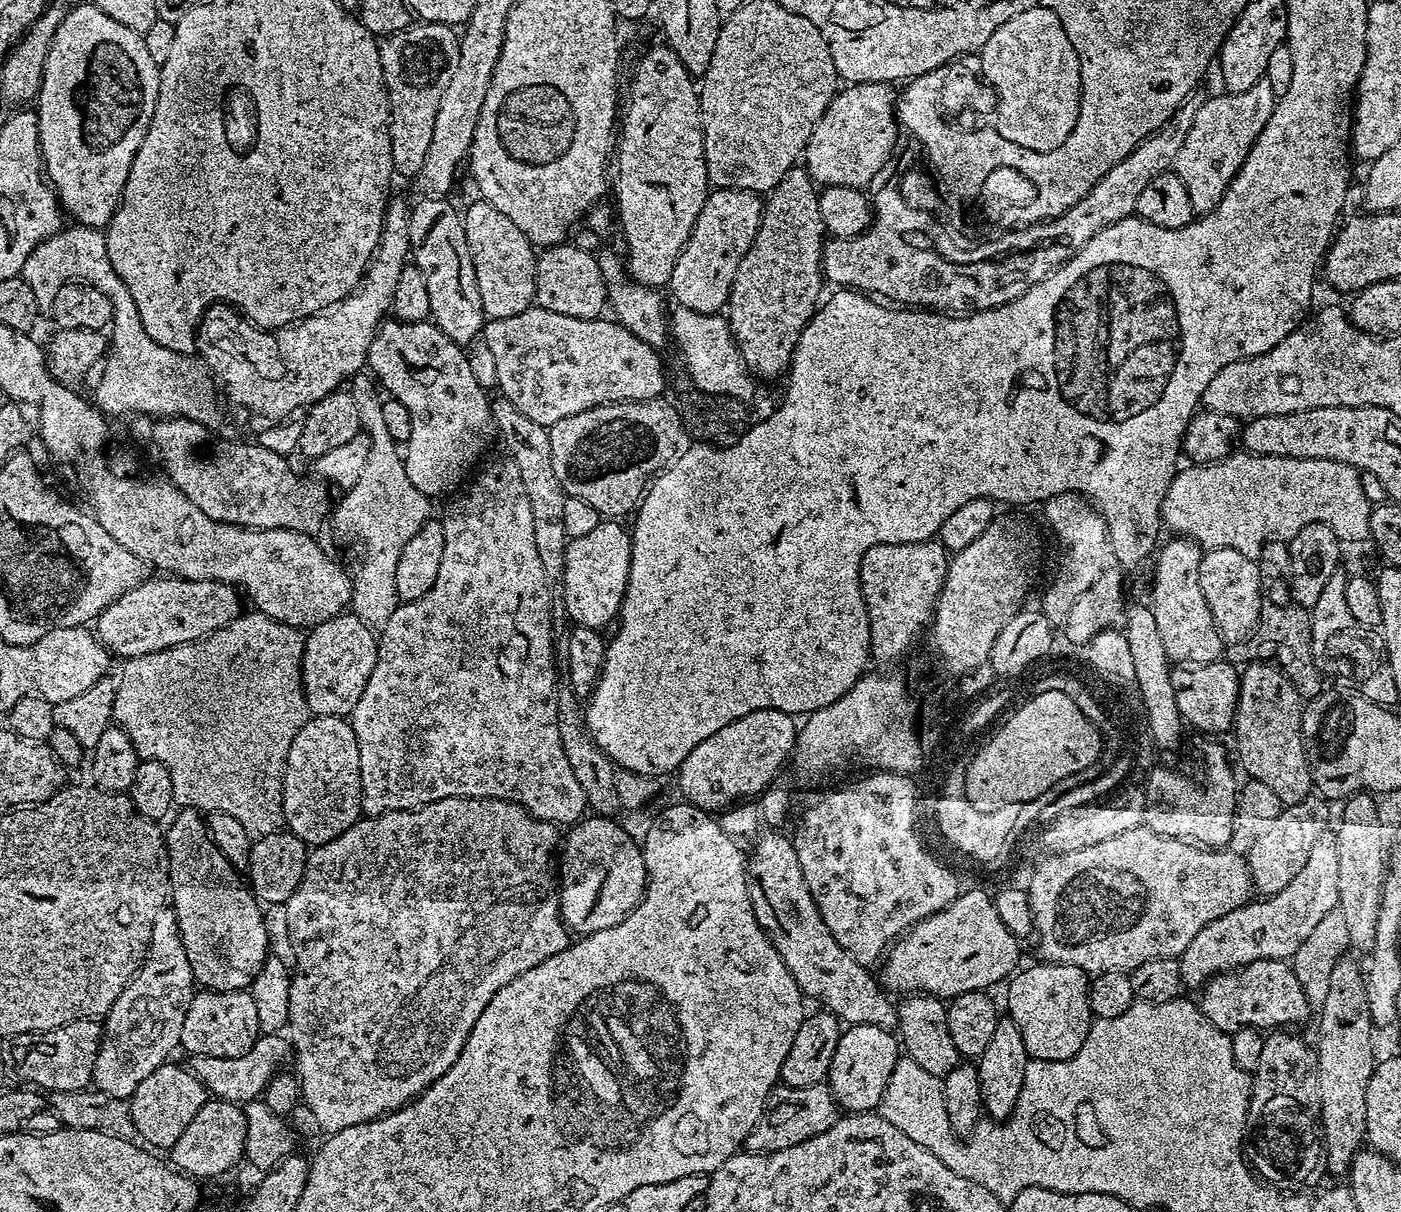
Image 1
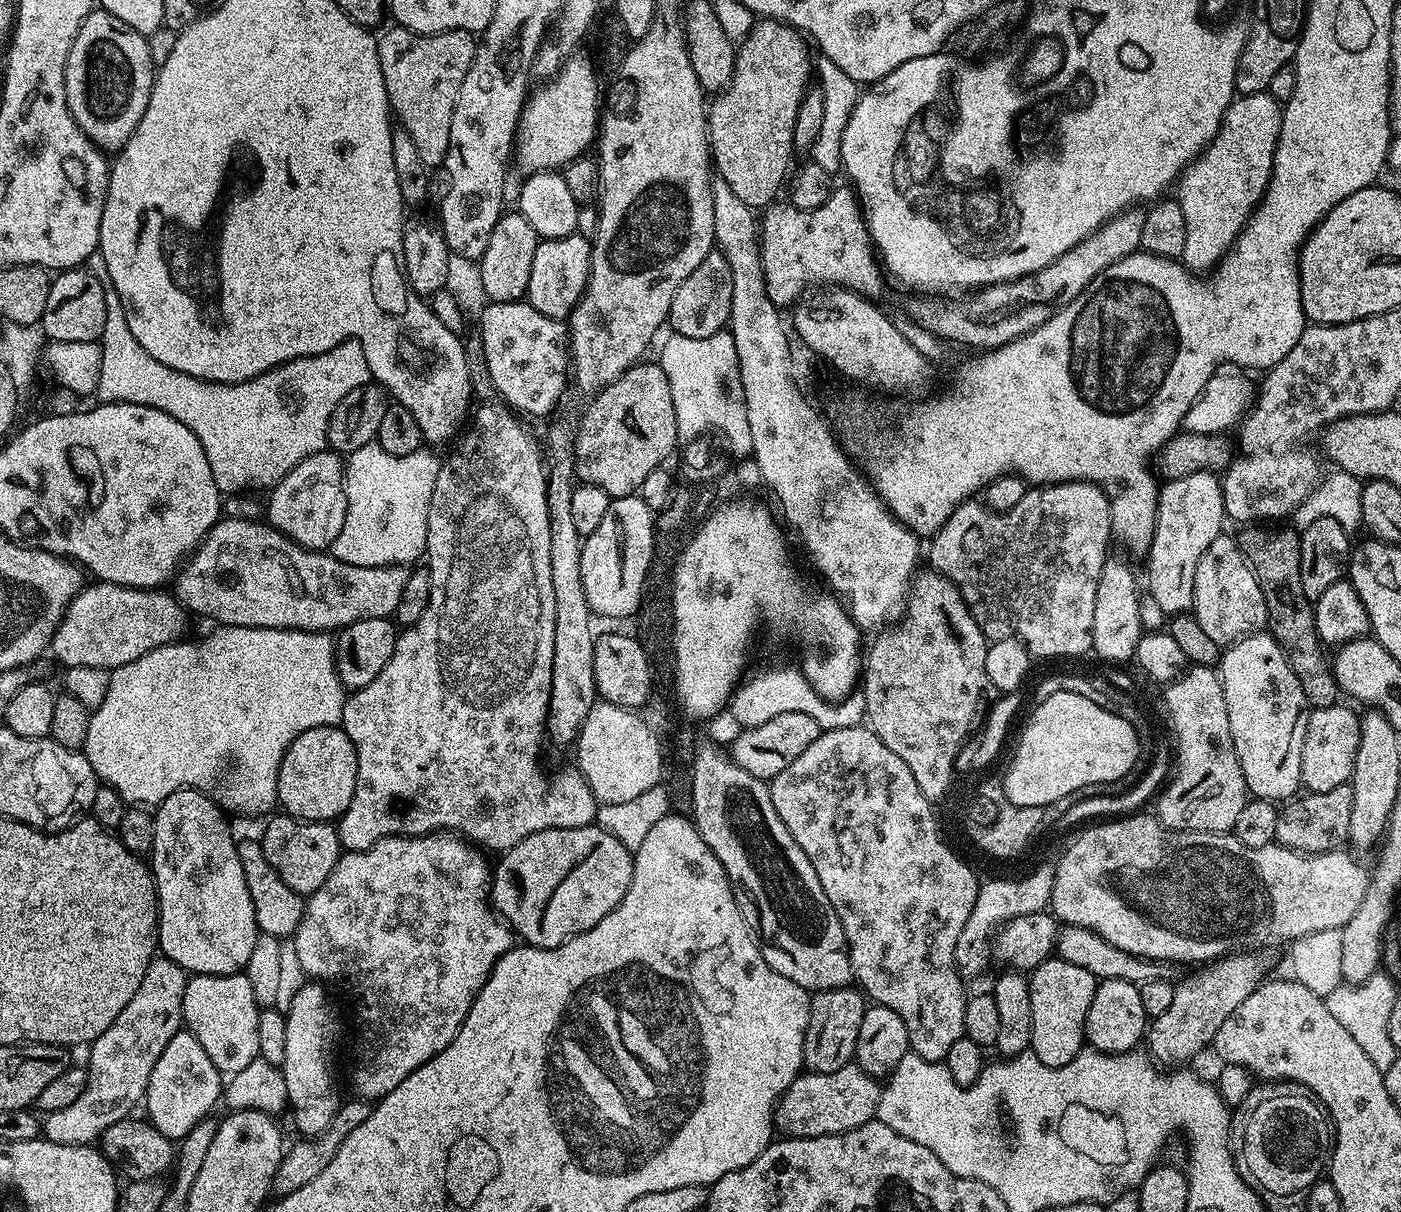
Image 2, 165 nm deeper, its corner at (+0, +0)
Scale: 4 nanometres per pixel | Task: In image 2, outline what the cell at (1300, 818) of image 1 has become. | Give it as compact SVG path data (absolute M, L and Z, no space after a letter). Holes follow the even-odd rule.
M1351 783L1334 786L1334 790L1308 792L1299 798L1293 798L1279 809L1276 840L1286 848L1293 848L1296 852L1305 854L1343 849L1348 844L1350 810L1353 806Z

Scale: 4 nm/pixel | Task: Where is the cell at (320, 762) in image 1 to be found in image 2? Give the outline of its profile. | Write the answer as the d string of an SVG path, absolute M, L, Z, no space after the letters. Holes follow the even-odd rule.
M340 726L311 728L286 750L278 770L276 798L279 807L295 820L339 821L354 798L354 786L358 778L358 758L354 742Z

